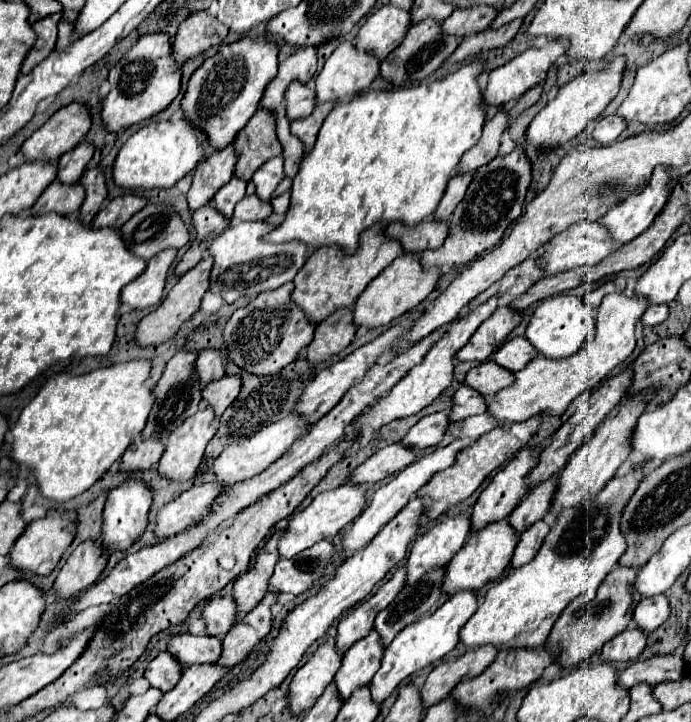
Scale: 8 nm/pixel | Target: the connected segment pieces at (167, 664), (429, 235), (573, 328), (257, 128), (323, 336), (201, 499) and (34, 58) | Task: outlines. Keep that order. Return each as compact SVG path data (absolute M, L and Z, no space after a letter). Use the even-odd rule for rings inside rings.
M163 651L147 665L143 677L151 683L151 687L167 693L177 685L177 681L181 679L181 673L183 673L183 667L171 657L171 653Z
M429 217L427 221L419 223L419 227L403 227L403 223L391 223L387 227L387 237L401 241L405 251L425 251L425 249L437 249L449 231L449 223L435 221Z
M555 295L537 305L533 311L529 325L525 329L527 341L535 347L537 355L547 359L565 359L571 357L587 339L593 339L595 333L595 311L585 303L583 297L575 295Z
M259 107L259 111L235 137L235 149L239 153L235 175L245 179L251 179L257 167L261 167L267 159L281 155L283 147L275 133L275 115L271 115L265 107Z
M353 307L335 311L323 323L317 325L315 337L307 347L307 359L311 363L321 363L331 355L343 351L355 337L357 325L353 321Z
M215 483L195 485L187 491L183 491L177 499L163 505L157 513L157 525L155 525L155 539L163 541L167 537L177 535L185 527L191 527L193 523L199 523L203 515L209 515L211 503L217 495L221 495L227 487L215 487Z
M59 13L49 15L39 19L37 23L33 23L33 31L37 35L35 45L31 47L29 55L25 55L23 65L21 65L21 73L31 71L31 67L35 67L37 63L41 63L53 49L55 49L55 41L57 41L57 21L61 19Z

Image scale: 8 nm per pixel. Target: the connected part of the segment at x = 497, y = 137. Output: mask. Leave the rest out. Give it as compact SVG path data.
M501 109L493 119L489 119L483 127L483 135L479 139L479 143L475 147L471 147L461 163L459 163L459 169L457 171L477 171L481 165L493 161L499 153L499 145L501 145L501 135L503 131L507 129L509 125L509 113L507 109Z

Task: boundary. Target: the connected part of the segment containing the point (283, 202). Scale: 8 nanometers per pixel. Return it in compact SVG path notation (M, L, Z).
M290 191L271 199L270 203L272 205L273 213L285 213L290 205Z

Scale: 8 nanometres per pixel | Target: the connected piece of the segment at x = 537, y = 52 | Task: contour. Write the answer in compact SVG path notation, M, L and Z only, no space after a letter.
M551 39L543 47L531 47L525 53L519 53L515 59L505 63L503 67L497 67L495 71L489 73L489 85L485 89L485 103L491 105L507 105L513 99L519 99L527 89L533 85L539 85L545 81L549 67L567 51L567 43L563 39Z

